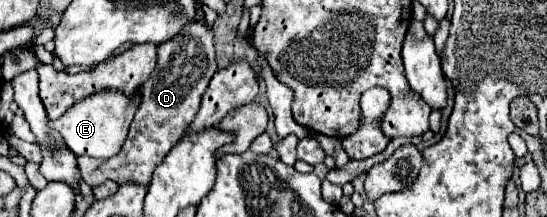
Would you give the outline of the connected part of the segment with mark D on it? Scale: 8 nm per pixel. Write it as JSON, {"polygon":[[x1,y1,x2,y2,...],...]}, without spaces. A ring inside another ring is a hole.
{"polygon":[[204,19,192,21,184,25,176,37,160,43,156,53,156,69,152,71,152,77,142,85,142,103,130,125,130,133,122,145,122,151,104,161,84,155,78,157,80,175,90,187,98,187,106,179,116,183,134,181,148,185,156,165,166,157,168,149,182,139,200,109,202,95,218,69,214,59,214,31,206,25]]}

